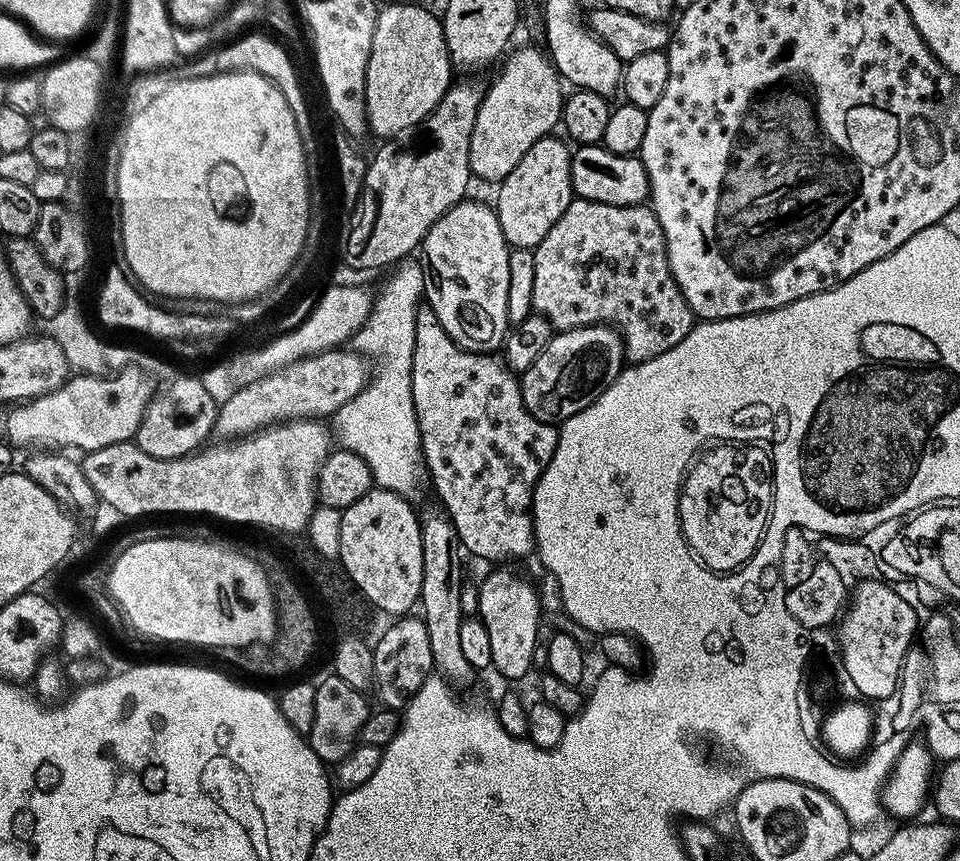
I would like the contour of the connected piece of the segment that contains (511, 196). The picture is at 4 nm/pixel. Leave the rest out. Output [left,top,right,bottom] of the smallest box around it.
[494,135,574,249]

